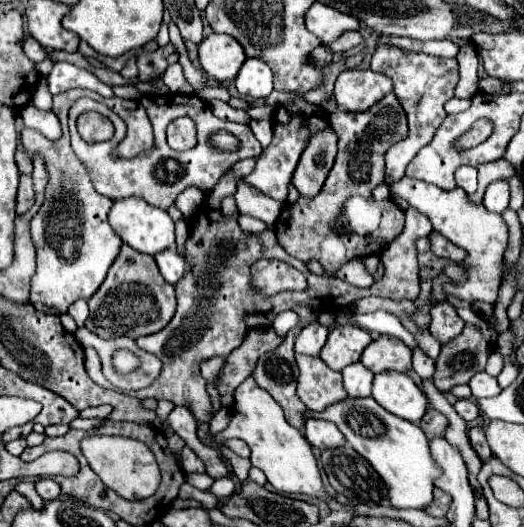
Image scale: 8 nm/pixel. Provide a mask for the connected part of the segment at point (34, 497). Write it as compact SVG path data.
M22 481L22 483L18 483L18 487L16 487L16 491L20 493L20 495L24 495L28 501L32 501L32 507L34 509L38 509L38 507L42 507L42 499L40 499L40 495L36 493L36 489L34 489L34 483L32 481Z

